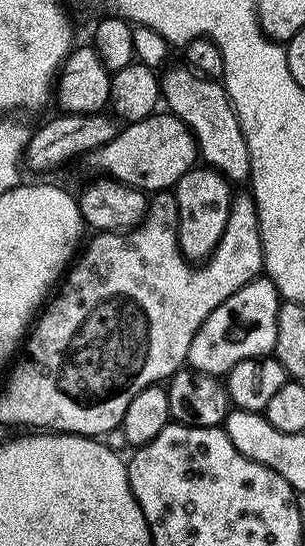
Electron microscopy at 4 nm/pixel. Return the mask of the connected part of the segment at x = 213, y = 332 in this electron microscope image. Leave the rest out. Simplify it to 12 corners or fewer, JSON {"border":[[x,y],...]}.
{"border":[[242,287],[198,331],[197,373],[223,378],[275,354],[282,298]]}

